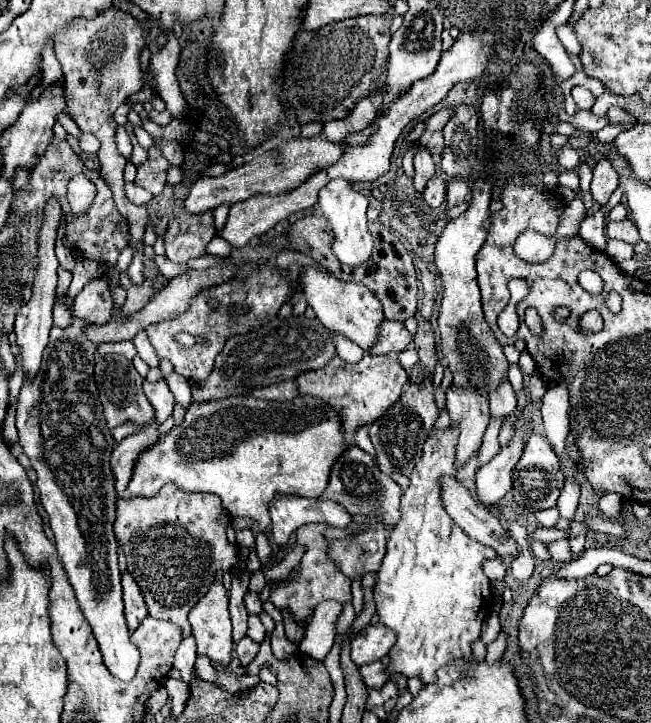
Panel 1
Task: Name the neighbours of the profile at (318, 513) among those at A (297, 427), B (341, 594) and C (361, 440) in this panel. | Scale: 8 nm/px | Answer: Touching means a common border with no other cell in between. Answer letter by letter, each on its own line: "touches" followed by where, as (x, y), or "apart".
A: touches (286, 495)
B: touches (311, 523)
C: apart

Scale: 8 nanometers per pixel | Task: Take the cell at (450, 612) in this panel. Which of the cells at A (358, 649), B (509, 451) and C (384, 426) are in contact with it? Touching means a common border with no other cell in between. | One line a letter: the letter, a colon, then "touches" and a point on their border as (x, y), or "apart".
A: touches (393, 631)
B: touches (475, 482)
C: touches (420, 457)

